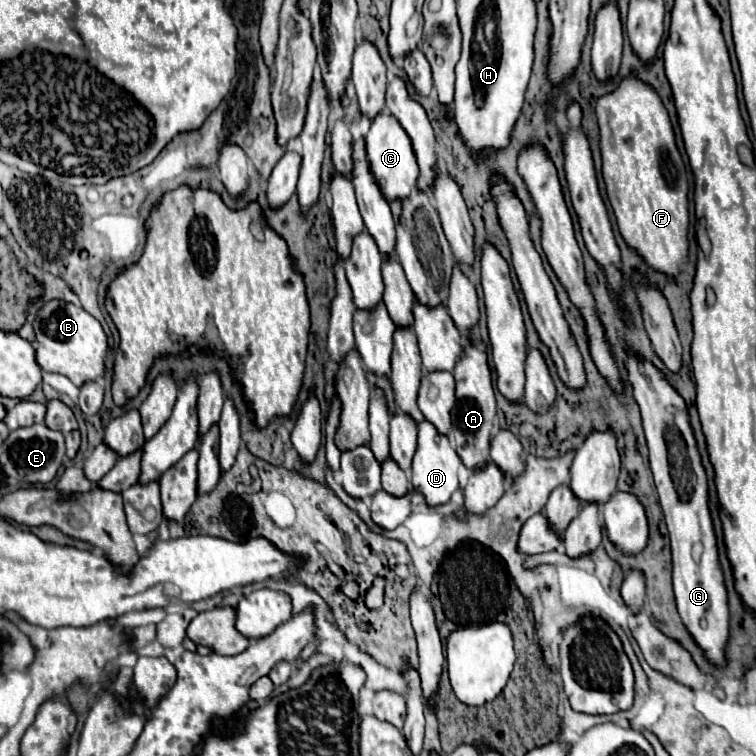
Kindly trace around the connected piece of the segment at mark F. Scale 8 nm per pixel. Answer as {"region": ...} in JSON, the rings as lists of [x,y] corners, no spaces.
{"region":[[[634,76],[622,80],[622,84],[608,96],[602,96],[596,104],[596,116],[600,124],[600,148],[602,148],[602,174],[608,190],[610,204],[614,208],[620,234],[624,242],[636,250],[644,262],[656,272],[676,278],[682,264],[688,260],[688,180],[686,168],[676,148],[674,130],[660,96]]]}

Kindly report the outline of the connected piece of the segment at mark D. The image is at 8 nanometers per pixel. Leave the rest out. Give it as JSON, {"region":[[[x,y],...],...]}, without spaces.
{"region":[[[430,422],[418,424],[418,450],[412,460],[412,488],[424,496],[428,506],[446,504],[458,490],[458,468],[460,458],[446,436],[438,434]]]}

